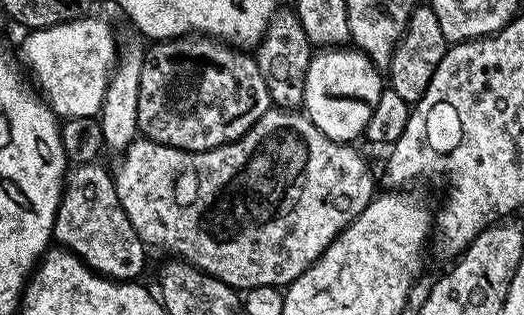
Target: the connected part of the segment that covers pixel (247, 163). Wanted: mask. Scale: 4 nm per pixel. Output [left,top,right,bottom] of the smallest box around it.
[113,108,376,291]

